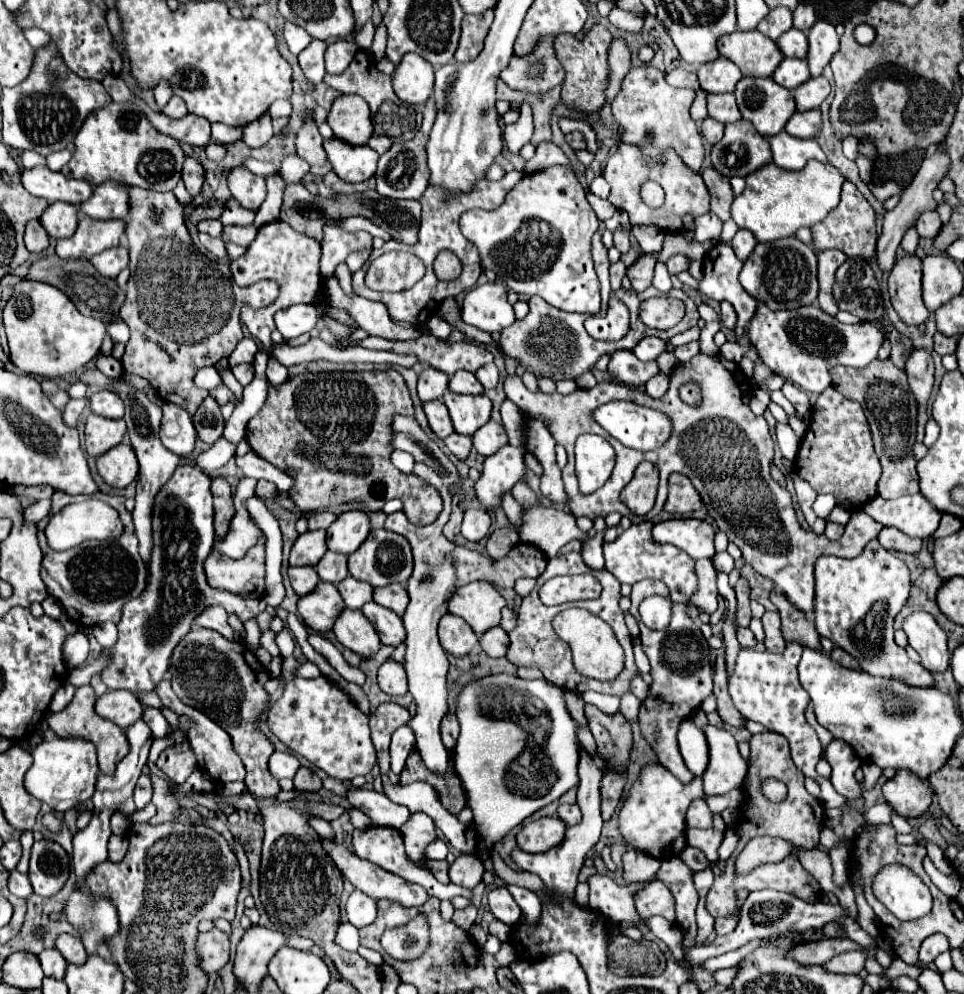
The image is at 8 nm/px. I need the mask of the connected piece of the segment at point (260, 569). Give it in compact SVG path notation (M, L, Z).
M253 545L243 559L229 559L220 557L219 552L211 552L203 563L203 569L209 587L227 589L249 599L261 599L265 593L265 545Z

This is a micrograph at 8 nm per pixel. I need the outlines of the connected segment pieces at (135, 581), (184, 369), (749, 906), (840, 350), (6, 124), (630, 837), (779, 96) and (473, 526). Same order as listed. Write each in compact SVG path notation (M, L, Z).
M101 491L93 497L99 497L101 501L113 505L119 511L121 521L125 525L125 535L121 535L121 539L115 539L111 543L87 541L87 543L81 543L79 547L69 549L69 551L53 551L45 539L47 519L43 519L39 523L39 533L37 533L39 545L43 549L41 577L45 581L49 595L55 597L63 605L65 613L75 623L87 625L87 627L93 623L105 623L105 621L119 623L121 607L129 599L139 597L145 589L145 563L141 563L141 557L137 555L137 537L133 531L131 513L123 505L125 497L105 495Z
M129 187L129 197L131 221L127 223L127 239L131 255L131 277L127 283L127 299L125 307L121 309L121 319L129 325L131 339L125 347L125 355L121 357L121 365L127 373L135 373L147 379L163 401L177 403L179 407L185 407L189 415L193 415L193 411L209 395L209 391L199 389L193 383L195 373L201 367L215 365L219 359L233 353L235 345L244 337L240 320L241 307L245 303L257 309L267 307L273 303L273 299L277 299L277 285L273 281L261 281L253 287L237 287L233 283L227 261L213 261L197 251L183 221L183 207L177 203L171 191L157 193L145 191L141 187Z
M753 891L747 901L741 907L741 919L739 925L733 933L729 935L717 935L713 945L709 947L691 947L685 953L685 961L687 963L703 963L709 957L719 957L727 951L735 951L743 945L747 945L753 939L761 939L761 937L771 937L771 935L781 935L787 931L807 931L807 929L815 929L815 927L823 927L827 921L837 919L837 917L845 917L847 913L841 909L841 905L825 905L825 903L807 903L791 893L781 893L781 891Z
M817 303L805 305L793 311L769 311L765 305L757 305L753 319L747 325L747 337L757 349L761 361L801 391L821 393L831 385L831 369L835 365L865 367L877 359L877 351L883 345L883 333L871 325L845 325L835 317L819 309Z
M53 41L37 49L31 69L33 71L27 75L25 81L21 81L15 87L1 89L3 107L1 135L3 143L17 151L35 151L39 155L49 155L53 151L65 149L73 141L81 123L87 119L89 111L109 105L111 95L105 93L99 81L81 79L73 71L69 71Z
M663 765L645 767L639 779L633 783L619 813L621 835L633 849L653 855L659 861L675 857L685 847L685 811L693 799L703 798L701 777L695 777L691 783L685 785Z
M743 77L735 87L735 97L741 115L765 137L777 135L797 111L791 91L777 87L771 77Z
M468 509L464 514L461 534L471 542L478 542L488 535L491 518L485 510Z

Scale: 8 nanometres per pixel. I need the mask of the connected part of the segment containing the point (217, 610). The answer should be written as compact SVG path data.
M207 607L197 619L195 623L199 627L205 627L205 629L213 629L217 633L221 633L225 639L233 639L233 631L227 623L227 611L223 607Z

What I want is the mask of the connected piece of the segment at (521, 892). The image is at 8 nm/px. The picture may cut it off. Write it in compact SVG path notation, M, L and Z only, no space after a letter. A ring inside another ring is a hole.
M507 885L507 889L513 895L513 899L517 901L517 905L521 907L523 917L527 917L527 923L537 923L537 919L541 917L541 907L543 907L537 893L531 893L529 889L523 889L517 885Z

